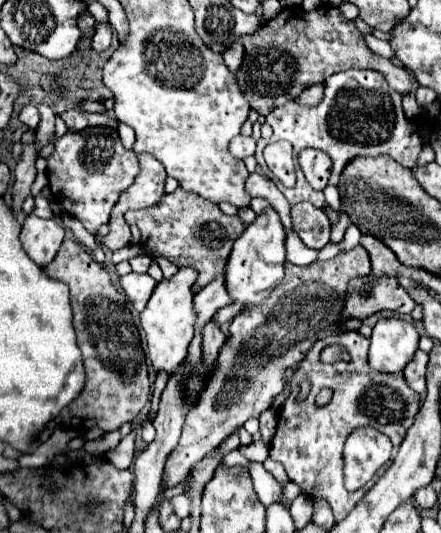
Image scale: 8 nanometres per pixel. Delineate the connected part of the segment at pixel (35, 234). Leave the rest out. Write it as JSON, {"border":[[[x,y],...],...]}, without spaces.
{"border":[[[33,213],[27,215],[21,231],[21,243],[27,255],[41,267],[55,257],[63,237],[65,231],[55,219],[41,219]]]}

